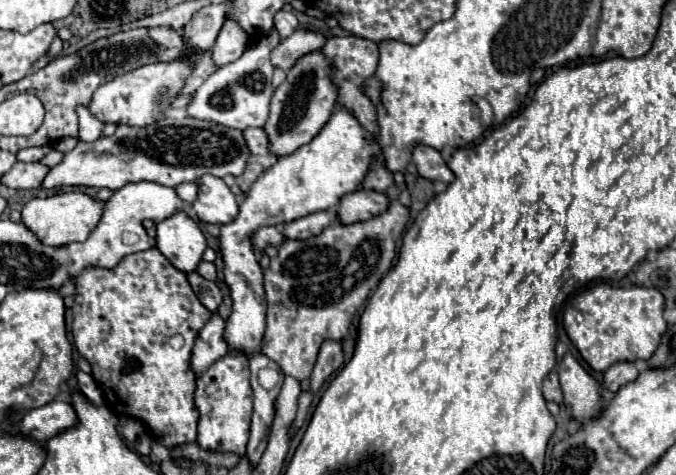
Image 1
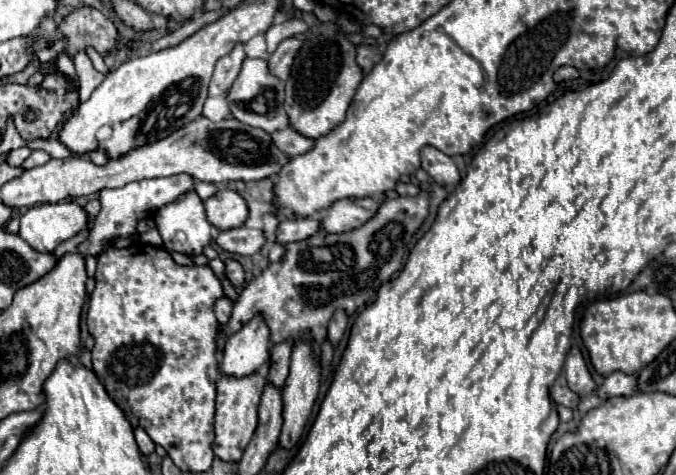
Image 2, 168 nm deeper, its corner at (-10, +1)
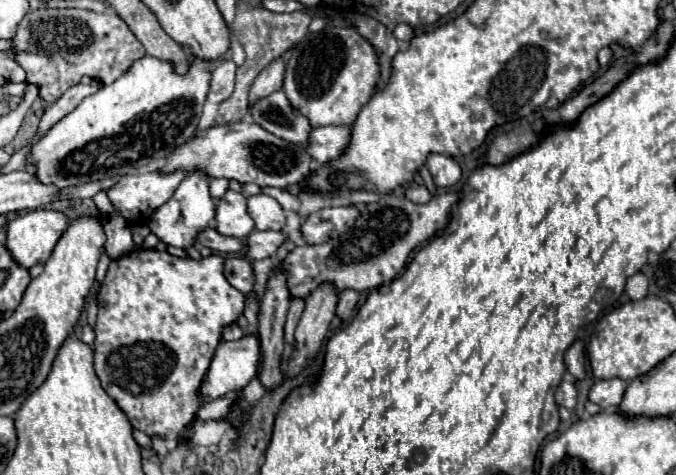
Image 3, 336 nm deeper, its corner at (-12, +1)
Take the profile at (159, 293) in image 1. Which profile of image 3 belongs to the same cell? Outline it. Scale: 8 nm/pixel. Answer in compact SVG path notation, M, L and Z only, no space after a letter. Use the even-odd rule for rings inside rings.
M132 250L128 256L120 256L116 260L110 262L108 272L104 282L100 284L100 292L98 292L98 320L96 320L96 340L94 340L94 368L96 374L102 382L104 392L116 402L116 406L128 416L132 428L148 434L150 438L160 436L162 440L180 440L186 436L186 432L194 426L196 418L198 418L198 410L202 406L202 396L200 396L200 388L204 382L204 376L210 368L214 350L222 338L222 328L228 326L228 322L236 322L236 318L242 314L244 310L244 294L238 292L234 286L228 284L228 280L224 278L222 272L224 266L224 258L220 256L208 256L208 258L200 258L200 260L192 260L192 258L176 258L168 252L162 250Z

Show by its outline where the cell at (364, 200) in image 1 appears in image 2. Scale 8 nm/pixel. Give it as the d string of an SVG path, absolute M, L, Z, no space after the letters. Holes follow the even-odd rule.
M344 198L334 202L322 216L322 230L328 234L342 234L368 222L378 210L372 198Z

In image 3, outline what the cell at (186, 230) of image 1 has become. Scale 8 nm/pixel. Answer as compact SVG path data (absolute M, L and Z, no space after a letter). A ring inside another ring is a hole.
M194 172L194 174L188 174L184 182L178 186L178 190L174 192L174 196L152 214L152 218L148 220L148 228L164 244L186 250L186 248L192 248L200 230L210 228L210 222L214 220L214 210L216 210L216 204L208 192L208 178L200 172Z

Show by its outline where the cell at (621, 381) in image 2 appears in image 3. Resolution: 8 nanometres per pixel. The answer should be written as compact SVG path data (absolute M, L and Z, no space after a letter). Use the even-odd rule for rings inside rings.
M620 378L610 380L596 380L596 384L590 388L590 402L598 404L602 410L606 408L618 408L626 392L626 382Z

